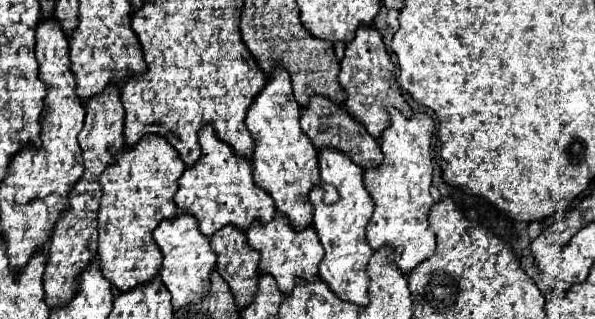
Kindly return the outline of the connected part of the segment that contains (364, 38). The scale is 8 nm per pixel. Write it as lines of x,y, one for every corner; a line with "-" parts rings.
364,26
358,28
354,40
346,46
346,54
342,60
342,70
338,76
340,86
346,90
346,110
350,112
352,118
356,118
356,122
364,124
364,128
368,130
368,134
376,140
382,138
382,132
388,128
388,108
398,108
404,116
412,116
410,106
406,104
406,100
402,98
400,86
396,82
394,76
394,64
390,62
390,56
384,48
382,36
378,34
378,30
374,30
372,26

